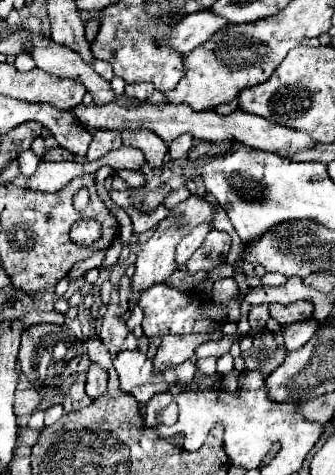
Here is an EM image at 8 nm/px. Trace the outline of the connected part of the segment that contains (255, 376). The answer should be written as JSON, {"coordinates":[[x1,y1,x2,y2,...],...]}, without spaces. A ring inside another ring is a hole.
{"coordinates":[[245,371,239,373,239,387,243,389,260,389,265,384,265,377,258,371,250,371,246,374]]}

